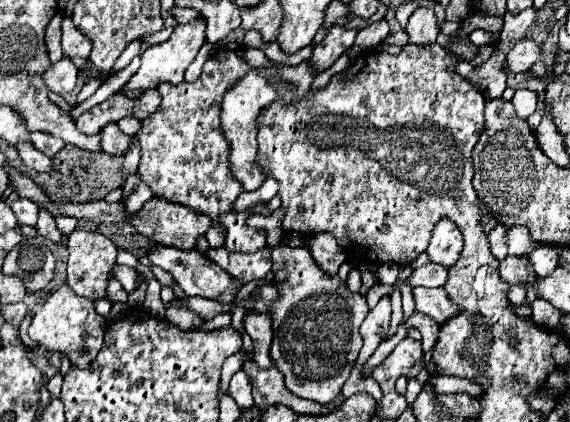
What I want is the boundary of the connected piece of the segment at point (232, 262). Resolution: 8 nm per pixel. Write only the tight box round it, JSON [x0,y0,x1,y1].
[206,247,272,305]

